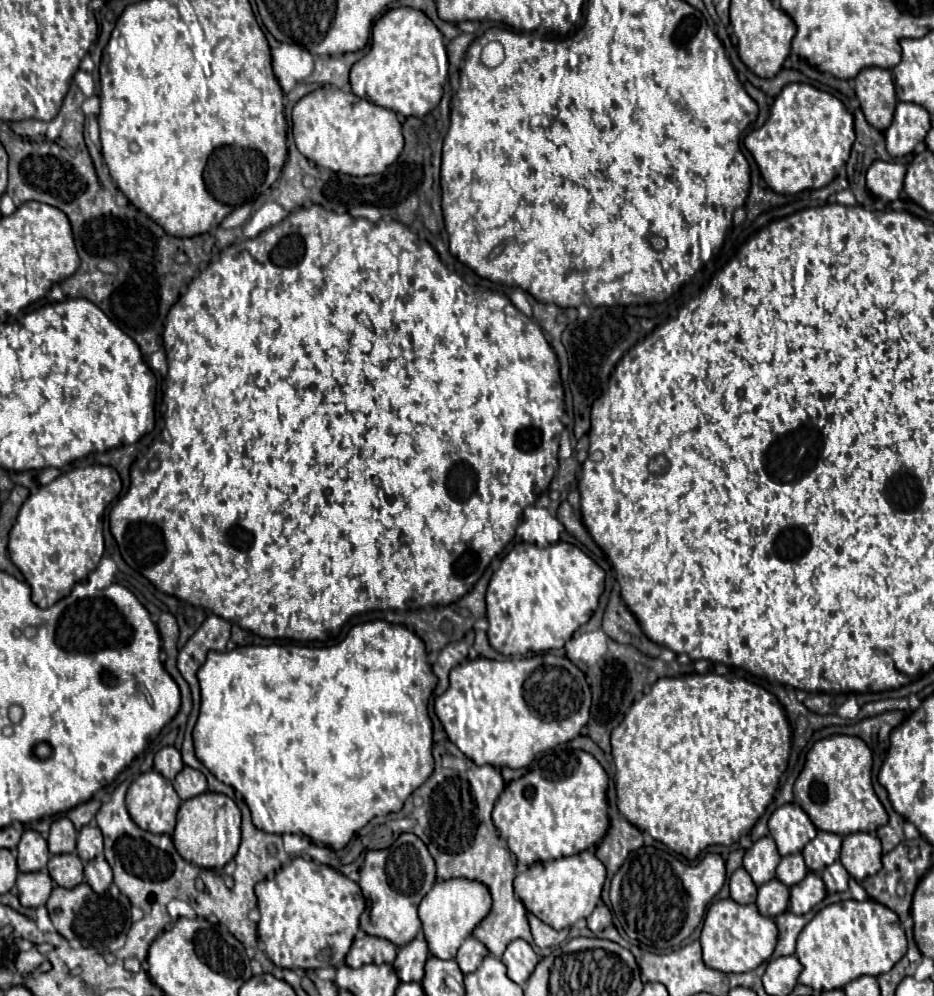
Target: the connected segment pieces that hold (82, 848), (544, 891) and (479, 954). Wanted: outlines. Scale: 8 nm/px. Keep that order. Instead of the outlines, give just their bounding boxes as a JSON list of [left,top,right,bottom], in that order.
[[77,826,103,862],[515,850,607,930],[455,936,489,974]]

